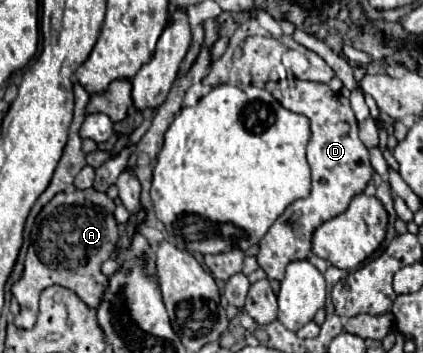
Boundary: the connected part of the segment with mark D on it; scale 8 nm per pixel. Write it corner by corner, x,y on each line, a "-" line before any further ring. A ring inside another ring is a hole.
283,80
277,82
271,94
287,110
305,114
311,120
311,142
307,146
307,162
313,174
313,190
307,198
289,204
287,210
277,218
277,222
259,242
259,266
265,270
267,278
281,282
289,262
305,260
311,254
311,238
313,232
321,226
321,222
327,222
337,214
345,212
351,198
365,190
375,170
369,162
369,150
357,136
357,120
349,102
345,98
339,98
339,94
331,92
327,84

